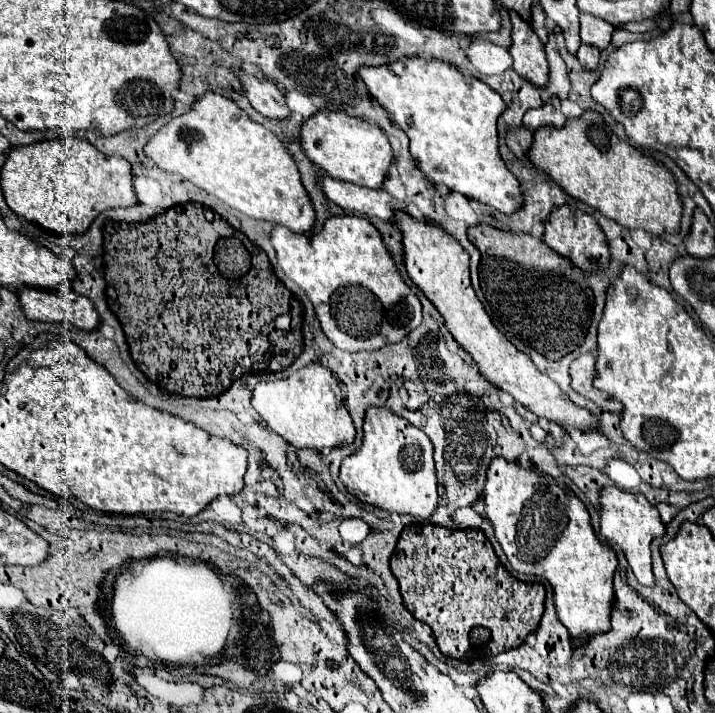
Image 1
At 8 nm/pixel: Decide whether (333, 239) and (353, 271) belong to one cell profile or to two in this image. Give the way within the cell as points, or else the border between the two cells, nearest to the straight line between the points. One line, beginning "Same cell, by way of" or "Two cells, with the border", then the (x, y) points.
Same cell, by way of (341, 265), (347, 274)

